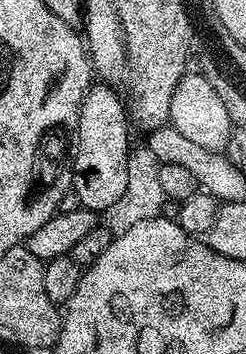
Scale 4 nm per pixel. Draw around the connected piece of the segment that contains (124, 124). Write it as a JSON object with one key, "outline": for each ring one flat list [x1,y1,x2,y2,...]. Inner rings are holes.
{"outline":[[96,83,89,88,80,108,80,118,74,138,74,160,72,162,72,189,78,195,81,206,93,211,102,211,110,207,126,191,126,163,130,152,128,145,128,125,130,113,123,96,115,93,108,83]]}

